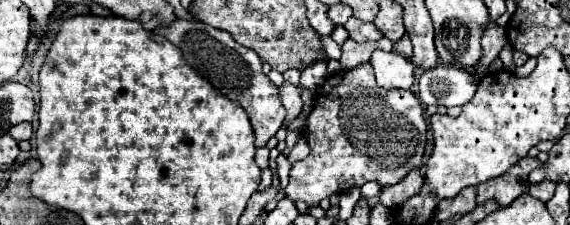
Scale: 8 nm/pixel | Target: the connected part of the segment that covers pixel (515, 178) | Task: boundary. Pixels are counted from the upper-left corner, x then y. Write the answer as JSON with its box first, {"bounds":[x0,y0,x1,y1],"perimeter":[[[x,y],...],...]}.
{"bounds":[476,157,540,207],"perimeter":[[[524,157],[520,159],[514,167],[508,169],[508,173],[490,179],[486,183],[480,183],[476,187],[476,203],[484,203],[488,199],[496,199],[500,207],[510,205],[518,195],[522,195],[528,189],[528,175],[532,169],[536,169],[540,161],[534,157]]]}

